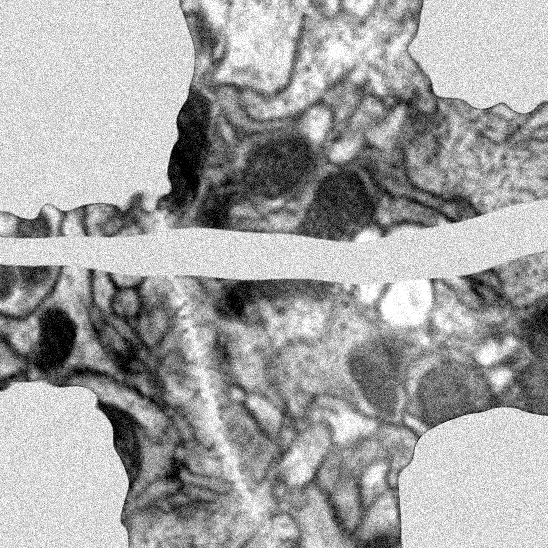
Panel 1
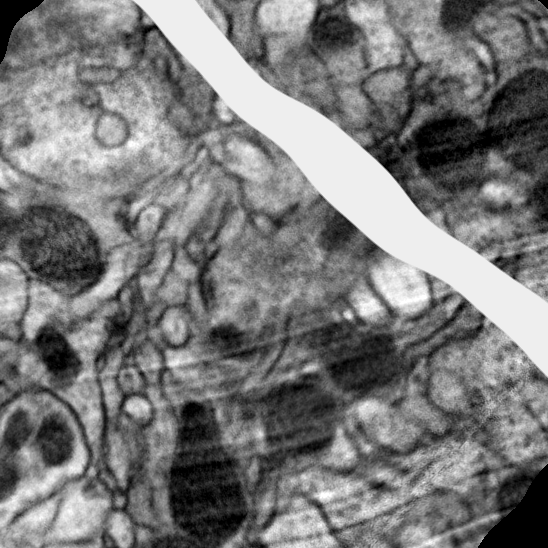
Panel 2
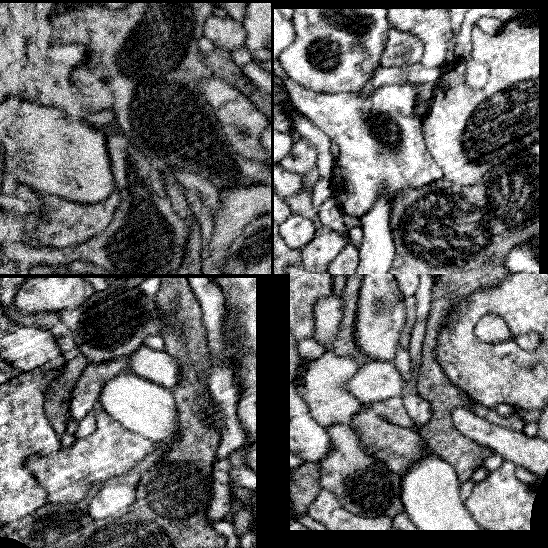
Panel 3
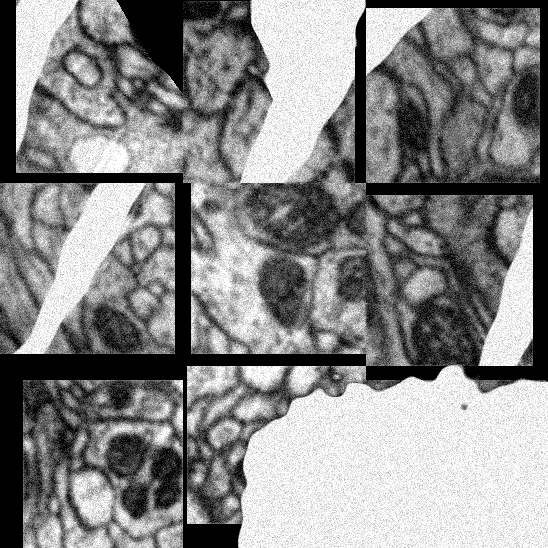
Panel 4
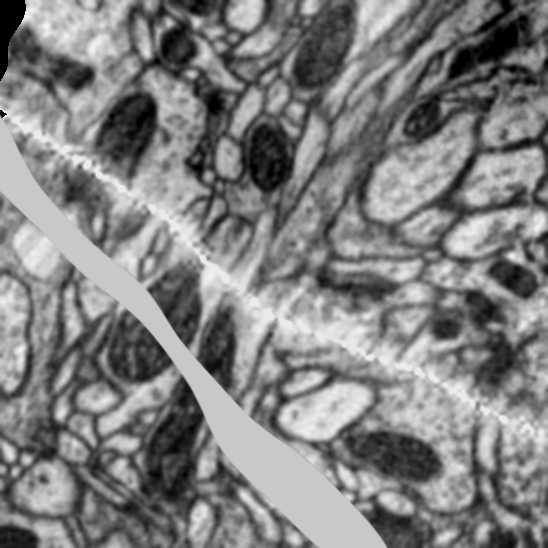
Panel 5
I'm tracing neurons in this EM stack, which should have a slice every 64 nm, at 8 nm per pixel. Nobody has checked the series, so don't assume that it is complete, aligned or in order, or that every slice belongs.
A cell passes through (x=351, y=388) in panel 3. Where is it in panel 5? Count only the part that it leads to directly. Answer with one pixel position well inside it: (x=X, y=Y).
(x=98, y=397)

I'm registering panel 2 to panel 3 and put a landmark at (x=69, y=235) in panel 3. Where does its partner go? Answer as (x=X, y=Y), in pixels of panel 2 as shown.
(x=345, y=483)

